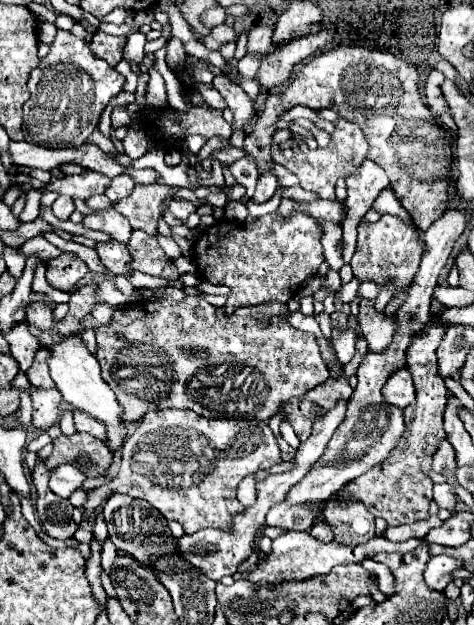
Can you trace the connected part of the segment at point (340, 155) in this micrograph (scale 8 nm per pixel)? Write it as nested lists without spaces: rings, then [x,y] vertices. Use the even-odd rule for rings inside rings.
[[[339,118],[335,122],[335,132],[331,134],[331,142],[329,142],[327,148],[307,150],[307,152],[295,154],[293,158],[285,158],[283,148],[279,144],[273,144],[271,154],[273,154],[273,160],[277,164],[281,164],[283,168],[287,168],[289,172],[293,172],[299,178],[299,182],[305,190],[317,194],[320,199],[337,200],[335,198],[335,182],[339,178],[355,174],[359,170],[359,166],[361,166],[361,162],[365,160],[365,154],[367,154],[367,142],[365,142],[363,132],[357,124],[353,124],[345,118]]]

